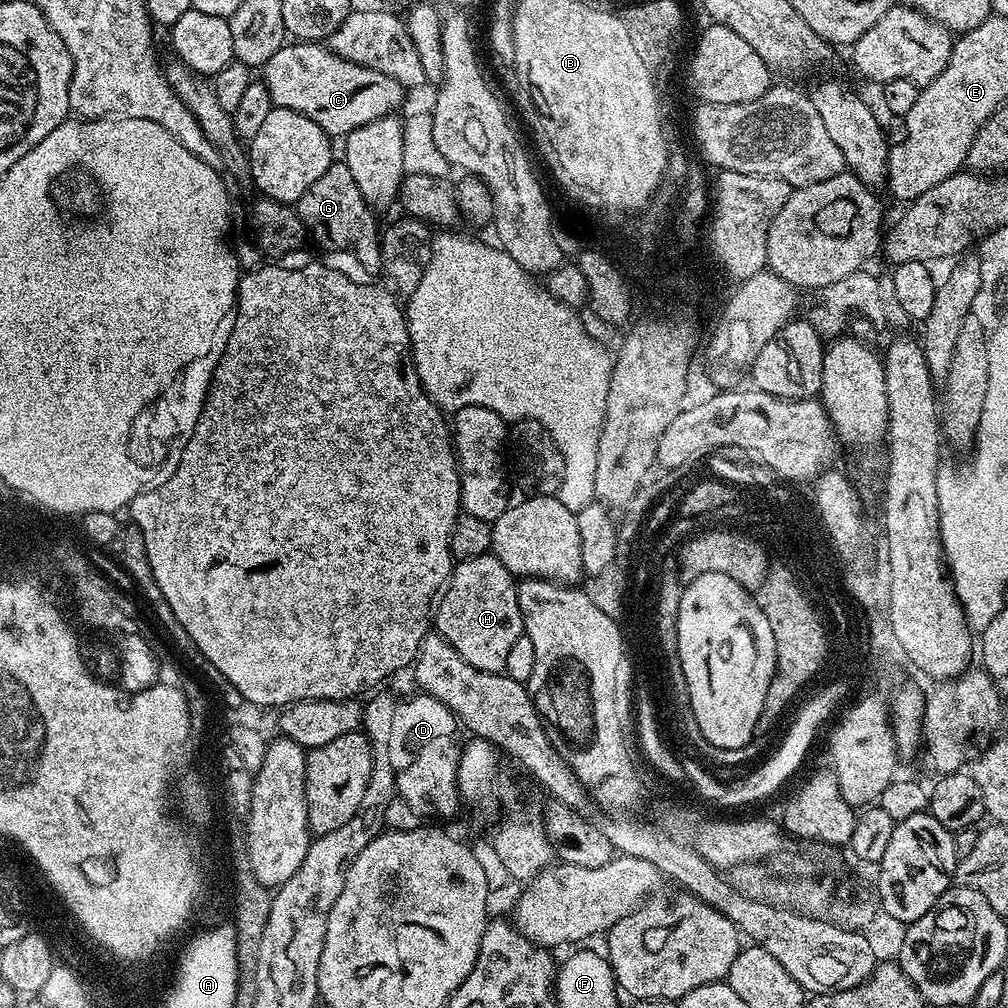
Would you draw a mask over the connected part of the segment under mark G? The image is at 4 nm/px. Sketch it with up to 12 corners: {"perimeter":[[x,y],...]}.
{"perimeter":[[334,162],[296,201],[308,235],[379,277],[381,233]]}

